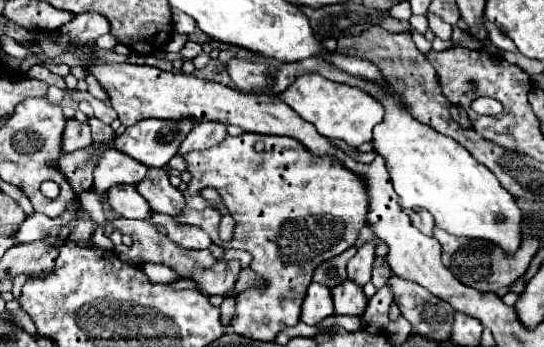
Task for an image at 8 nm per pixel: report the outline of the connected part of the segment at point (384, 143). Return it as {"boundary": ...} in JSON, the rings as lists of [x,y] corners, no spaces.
{"boundary":[[[388,91],[376,101],[384,105],[385,116],[373,129],[372,145],[386,161],[400,205],[404,209],[428,209],[435,226],[456,237],[486,239],[498,243],[506,253],[514,253],[522,239],[516,199],[458,141],[414,119],[396,93]]]}

